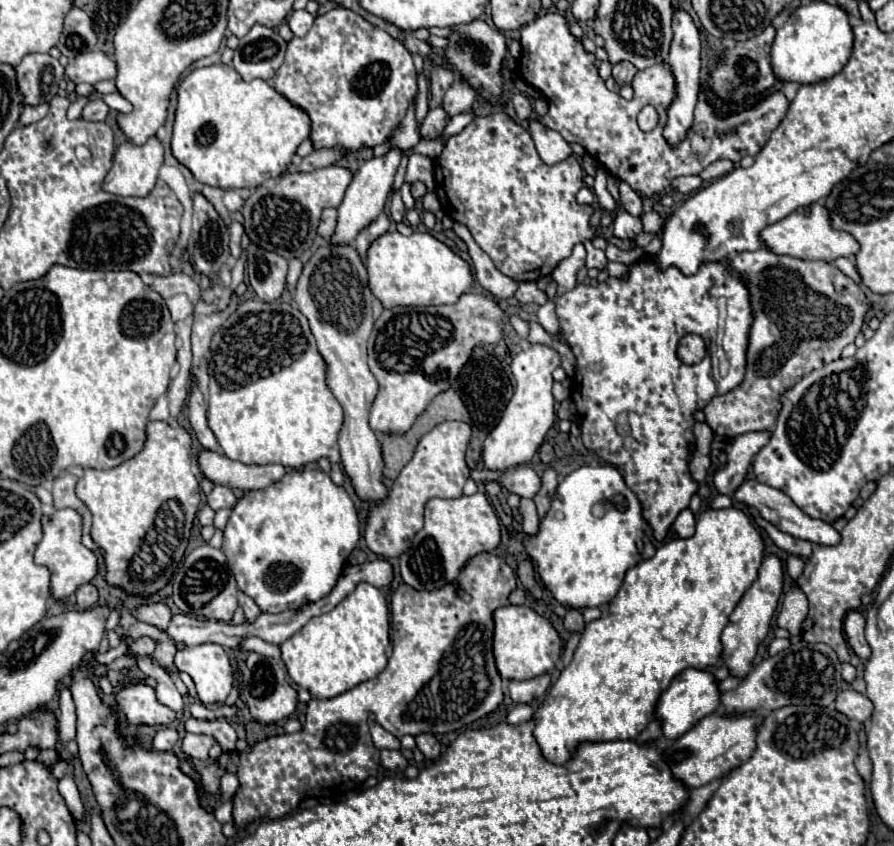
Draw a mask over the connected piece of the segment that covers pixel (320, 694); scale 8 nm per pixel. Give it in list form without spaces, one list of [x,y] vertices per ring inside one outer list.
[[[360,583],[350,595],[346,595],[330,613],[312,617],[288,643],[282,643],[282,661],[286,663],[288,675],[302,689],[310,691],[312,697],[332,699],[364,681],[374,679],[386,667],[386,649],[390,645],[390,619],[386,597],[380,589],[370,583]]]

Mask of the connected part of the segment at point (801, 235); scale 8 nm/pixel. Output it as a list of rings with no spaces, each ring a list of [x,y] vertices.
[[[814,203],[806,209],[796,209],[794,213],[790,213],[788,217],[784,217],[778,223],[772,223],[768,227],[764,227],[760,231],[760,239],[766,245],[766,249],[770,249],[776,255],[792,255],[798,259],[824,259],[824,261],[832,261],[836,257],[850,257],[858,251],[856,247],[856,239],[852,239],[852,235],[844,233],[844,231],[834,231],[830,227],[830,219],[828,219],[828,211],[824,209],[824,205]]]

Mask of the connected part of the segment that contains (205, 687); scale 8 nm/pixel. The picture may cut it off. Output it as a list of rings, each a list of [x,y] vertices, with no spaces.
[[[204,643],[196,647],[184,647],[176,653],[174,663],[180,671],[194,679],[198,699],[204,705],[226,701],[232,687],[232,669],[222,645]]]

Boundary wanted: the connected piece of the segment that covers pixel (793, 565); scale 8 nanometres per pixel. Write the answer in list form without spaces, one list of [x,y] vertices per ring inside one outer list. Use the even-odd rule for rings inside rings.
[[[790,555],[788,561],[786,561],[786,569],[788,569],[788,575],[790,575],[792,579],[796,579],[796,577],[802,573],[802,569],[804,569],[804,561],[802,561],[800,557]]]

